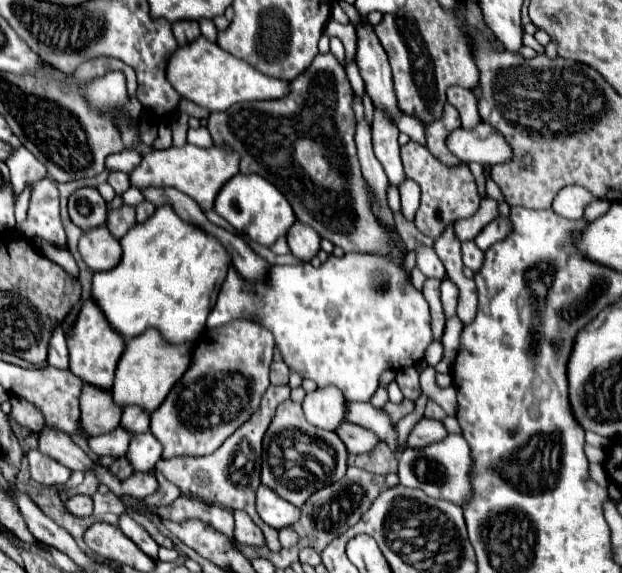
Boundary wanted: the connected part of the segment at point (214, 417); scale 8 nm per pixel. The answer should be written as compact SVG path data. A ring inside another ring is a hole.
M232 320L226 326L208 330L204 338L196 344L192 366L182 376L182 380L170 390L168 398L162 402L158 410L152 412L150 432L162 442L164 454L162 458L174 458L174 456L204 456L212 454L236 428L240 428L258 408L262 394L270 386L268 372L274 356L274 336L270 330L262 328L258 322L250 320Z

